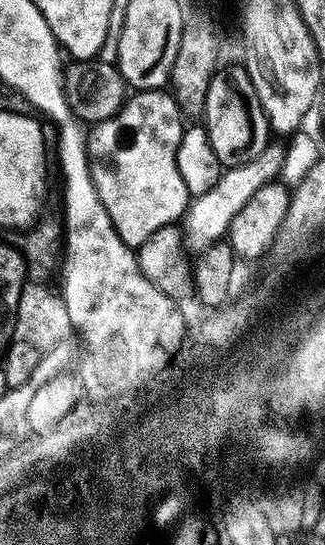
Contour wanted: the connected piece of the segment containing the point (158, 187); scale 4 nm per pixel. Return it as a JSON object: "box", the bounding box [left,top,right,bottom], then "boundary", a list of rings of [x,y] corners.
{"box":[87,89,189,248],"boundary":[[[166,89],[140,90],[132,93],[112,118],[104,122],[94,123],[87,134],[87,159],[91,162],[91,178],[95,182],[95,191],[99,193],[101,204],[105,204],[105,208],[109,212],[113,228],[121,236],[123,243],[129,247],[137,248],[141,244],[145,244],[145,240],[149,240],[149,236],[153,236],[153,232],[157,232],[157,228],[165,228],[166,226],[178,223],[186,215],[189,205],[189,195],[185,186],[185,180],[181,178],[181,172],[178,171],[177,158],[178,148],[185,131],[185,122],[183,124],[182,121],[184,122],[184,119],[181,117],[179,105],[175,103],[175,97]]]}

